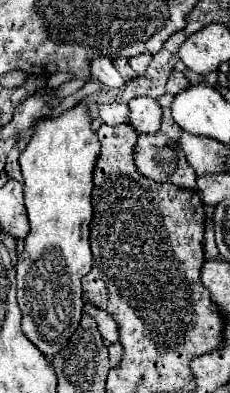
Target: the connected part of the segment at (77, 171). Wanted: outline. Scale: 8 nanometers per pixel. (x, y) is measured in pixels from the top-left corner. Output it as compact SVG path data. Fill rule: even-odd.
M73 106L57 118L43 120L35 126L31 142L19 156L23 172L23 196L31 230L23 240L23 252L17 256L17 302L23 312L23 334L43 352L45 358L53 358L65 342L71 338L81 320L83 290L81 278L91 270L89 248L89 222L91 208L91 172L99 156L99 142L91 130L91 118L83 106Z

